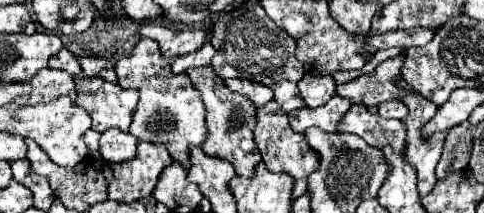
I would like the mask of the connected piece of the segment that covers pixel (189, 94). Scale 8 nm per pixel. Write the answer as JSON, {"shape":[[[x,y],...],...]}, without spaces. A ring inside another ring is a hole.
{"shape":[[[140,39],[134,51],[116,63],[116,73],[118,85],[122,89],[134,87],[140,91],[140,101],[134,113],[134,121],[130,125],[130,133],[140,141],[166,145],[172,159],[188,169],[190,167],[188,149],[192,145],[202,145],[206,115],[200,91],[192,85],[190,77],[186,73],[174,75],[172,61],[166,55],[162,55],[158,43],[152,39]]]}

